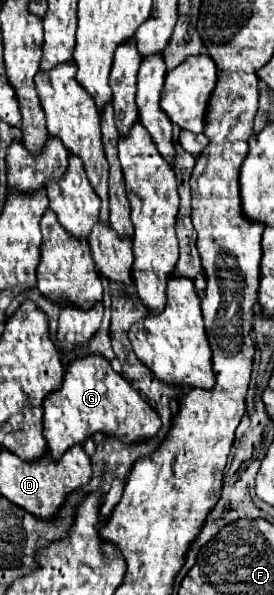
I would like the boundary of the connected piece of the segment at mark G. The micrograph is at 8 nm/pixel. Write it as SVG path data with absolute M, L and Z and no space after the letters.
M102 355L72 361L66 367L62 389L50 393L44 401L44 437L48 453L56 457L56 461L60 461L66 449L82 445L96 433L114 435L124 443L140 443L156 437L160 425L158 413L122 375L110 367Z

